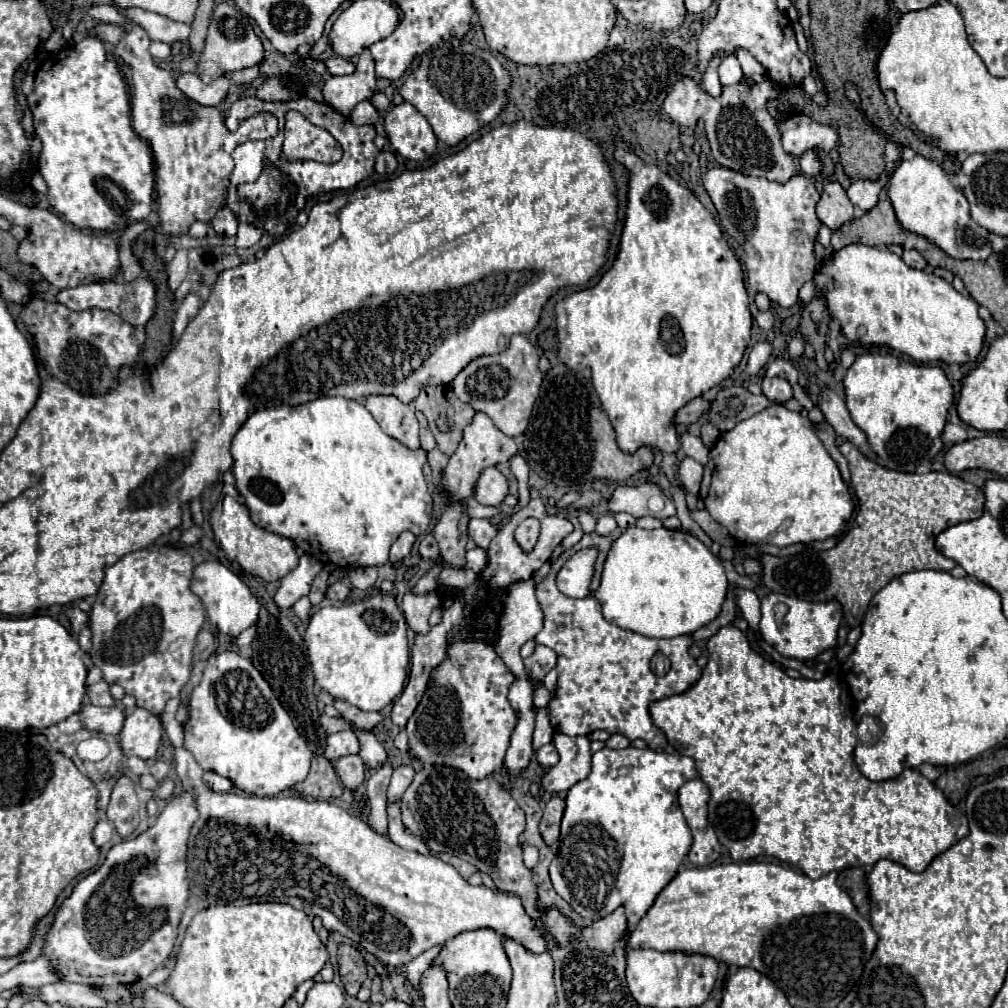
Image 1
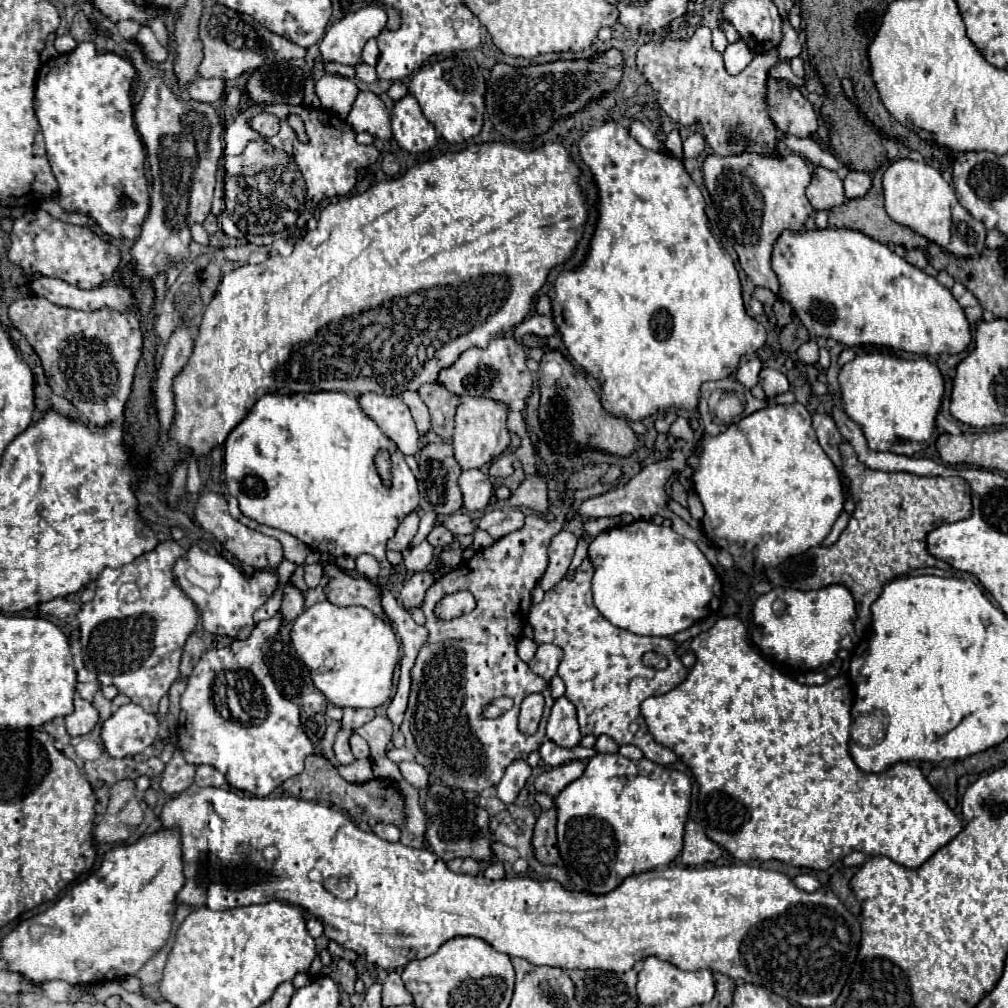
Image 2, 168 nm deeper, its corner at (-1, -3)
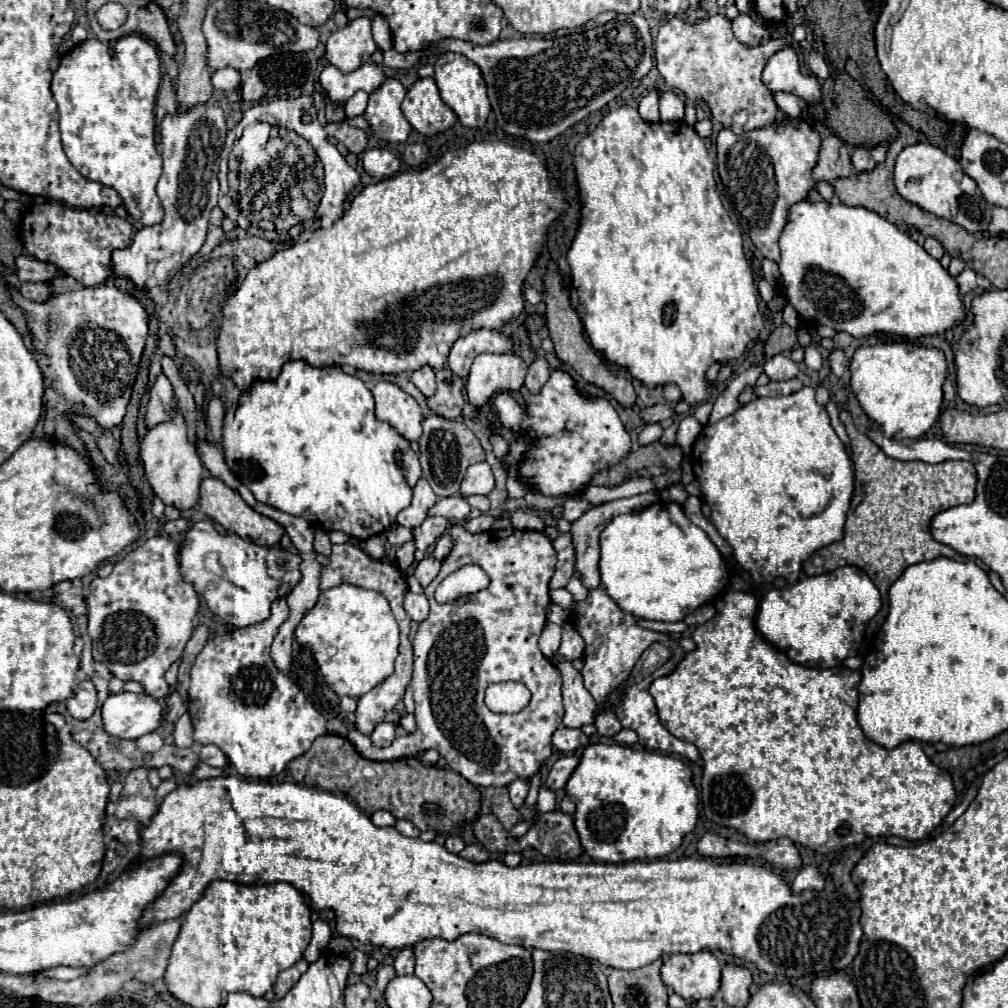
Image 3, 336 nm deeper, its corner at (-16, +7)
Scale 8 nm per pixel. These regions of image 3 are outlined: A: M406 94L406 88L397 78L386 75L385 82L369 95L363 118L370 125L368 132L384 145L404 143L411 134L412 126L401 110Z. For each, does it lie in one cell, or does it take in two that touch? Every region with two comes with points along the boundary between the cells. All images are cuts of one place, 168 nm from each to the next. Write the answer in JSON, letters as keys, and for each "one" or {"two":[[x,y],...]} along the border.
{"A":"one"}

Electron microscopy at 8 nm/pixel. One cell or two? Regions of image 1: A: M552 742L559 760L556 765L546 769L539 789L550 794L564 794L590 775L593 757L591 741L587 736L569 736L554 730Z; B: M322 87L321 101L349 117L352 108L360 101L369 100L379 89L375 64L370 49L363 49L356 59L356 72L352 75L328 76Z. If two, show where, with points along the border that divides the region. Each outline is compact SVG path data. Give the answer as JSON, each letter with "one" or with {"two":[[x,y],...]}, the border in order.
{"A":"one","B":"one"}

